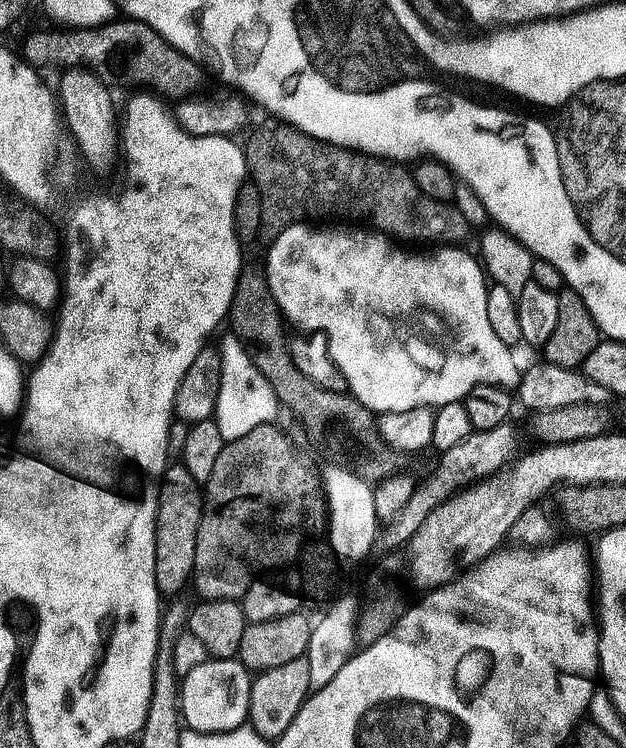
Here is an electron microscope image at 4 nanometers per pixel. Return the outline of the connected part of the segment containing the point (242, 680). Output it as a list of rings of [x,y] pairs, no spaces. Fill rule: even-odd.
[[[239,659],[217,660],[211,666],[194,670],[180,684],[179,707],[183,723],[194,732],[233,732],[245,727],[252,710],[253,683],[253,673]]]

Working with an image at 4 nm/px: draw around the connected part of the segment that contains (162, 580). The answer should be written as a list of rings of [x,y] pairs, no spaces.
[[[172,466],[167,469],[166,480],[160,493],[160,505],[156,511],[156,584],[165,597],[176,596],[189,585],[192,572],[196,569],[198,554],[198,530],[202,526],[204,513],[204,497],[201,489],[194,483],[192,476],[182,466]]]

